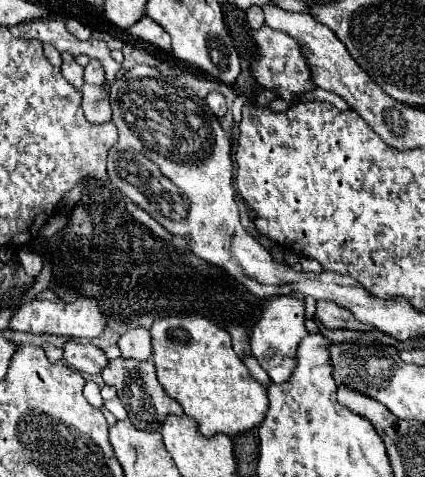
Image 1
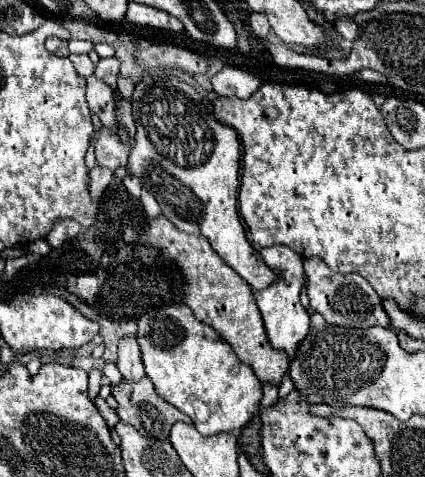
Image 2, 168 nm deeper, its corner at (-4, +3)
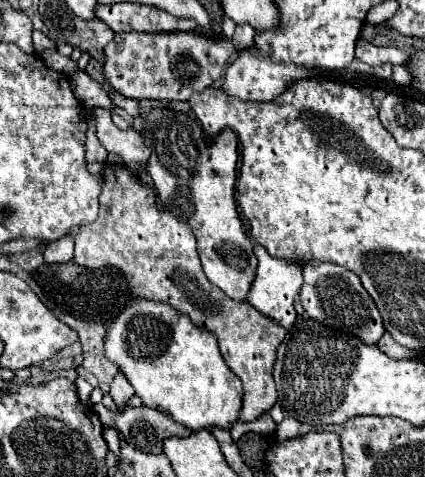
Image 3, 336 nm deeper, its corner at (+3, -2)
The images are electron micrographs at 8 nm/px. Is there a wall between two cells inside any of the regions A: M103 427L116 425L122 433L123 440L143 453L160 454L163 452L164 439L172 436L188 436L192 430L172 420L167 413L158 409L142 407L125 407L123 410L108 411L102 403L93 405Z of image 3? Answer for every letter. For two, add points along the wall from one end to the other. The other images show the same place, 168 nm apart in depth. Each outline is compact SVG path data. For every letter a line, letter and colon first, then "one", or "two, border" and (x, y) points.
A: one

